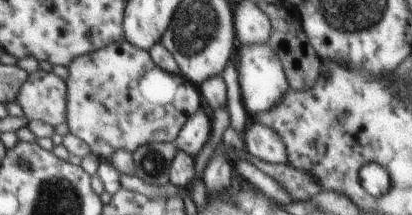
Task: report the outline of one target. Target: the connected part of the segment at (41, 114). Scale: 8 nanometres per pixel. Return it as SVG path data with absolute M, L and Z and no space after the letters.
M38 69L29 74L18 93L20 104L28 120L42 120L57 127L66 123L66 84L53 72Z

